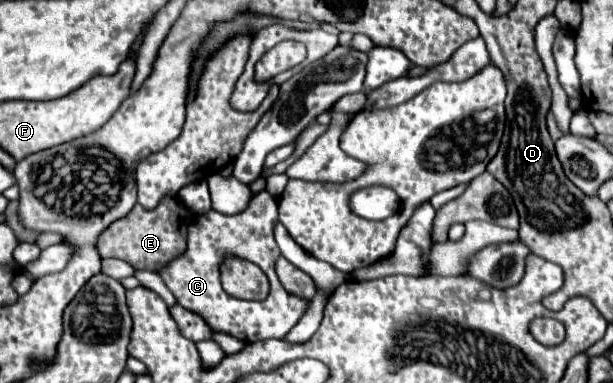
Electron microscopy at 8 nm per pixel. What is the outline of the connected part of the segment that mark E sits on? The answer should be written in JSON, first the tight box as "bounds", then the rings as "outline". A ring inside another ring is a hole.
{"bounds":[98,198,192,272],"outline":[[[166,198],[162,200],[162,204],[158,204],[158,208],[154,210],[146,210],[140,204],[136,204],[124,218],[112,222],[100,236],[98,236],[98,254],[100,258],[118,258],[124,260],[128,264],[132,264],[136,270],[150,270],[150,272],[158,272],[158,268],[166,266],[166,260],[174,260],[176,256],[180,256],[187,245],[184,245],[186,240],[188,224],[192,221],[191,212],[188,212],[176,198]]]}

